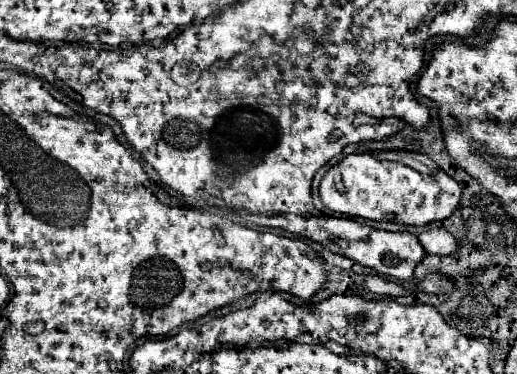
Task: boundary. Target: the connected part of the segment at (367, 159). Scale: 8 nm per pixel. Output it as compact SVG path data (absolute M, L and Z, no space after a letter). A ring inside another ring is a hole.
M364 153L348 155L326 171L320 183L320 199L328 209L348 217L390 221L392 215L394 221L404 225L424 225L442 221L456 211L460 203L460 185L420 153L406 153L402 163L380 161L374 155ZM356 173L364 173L364 177L358 177Z

